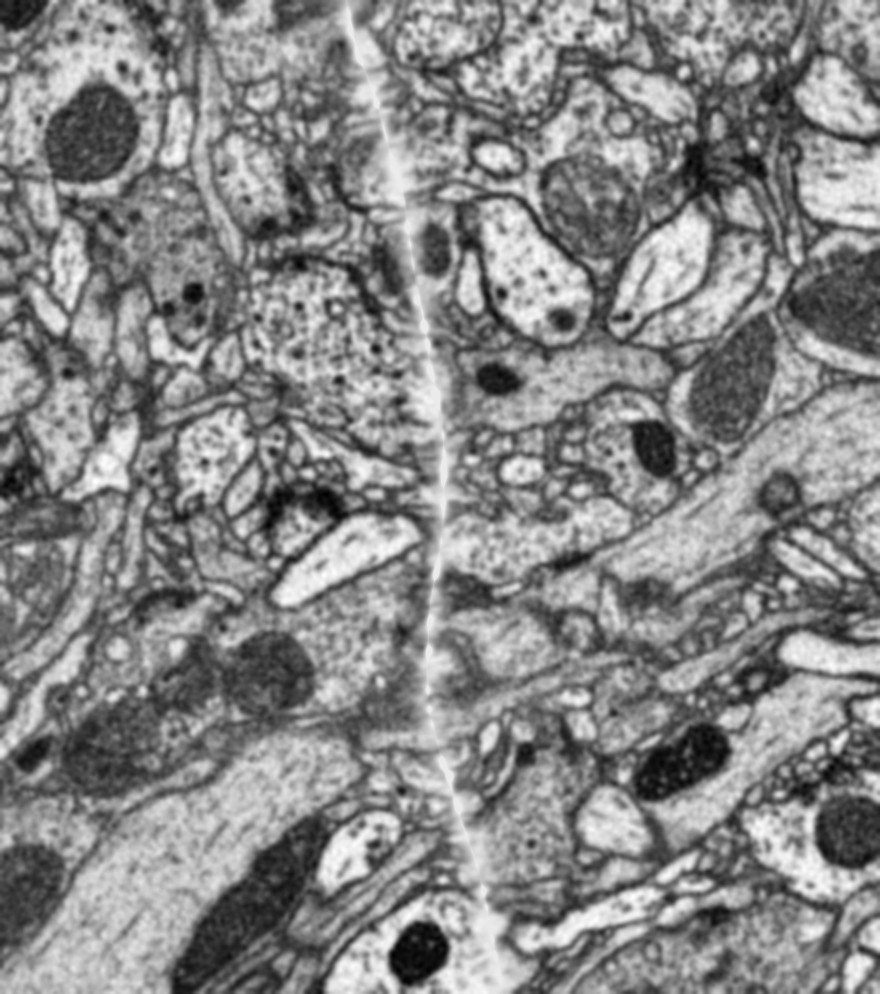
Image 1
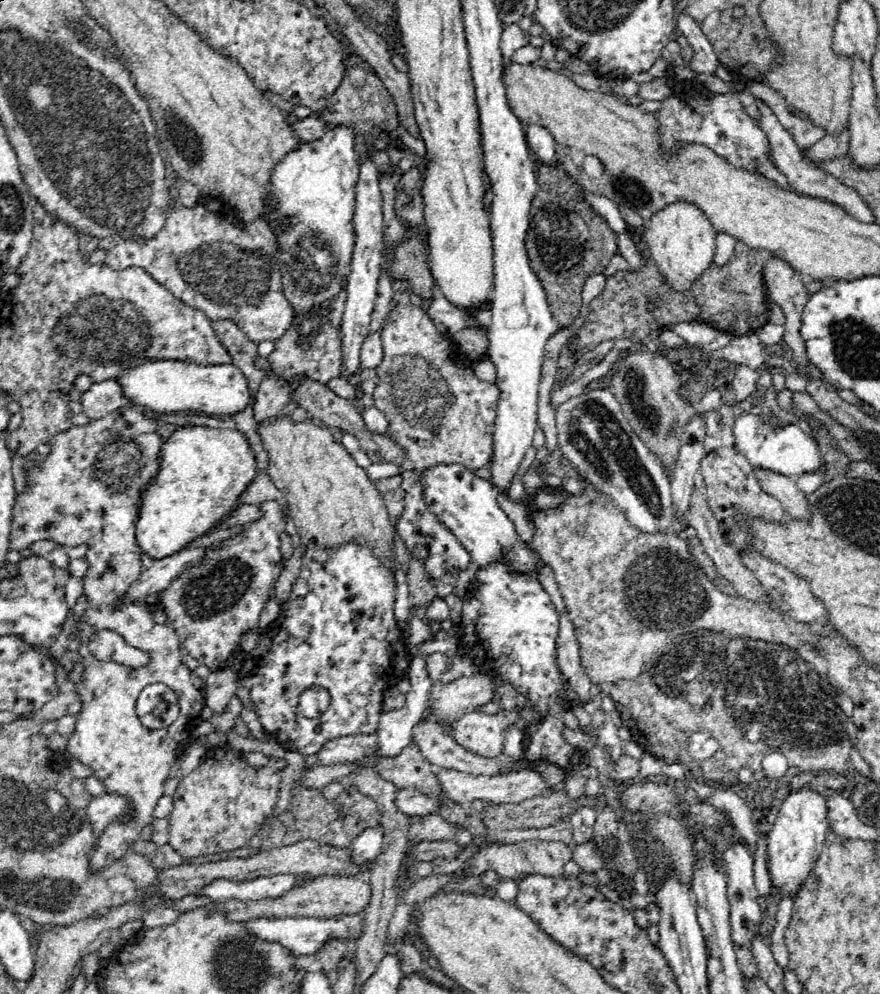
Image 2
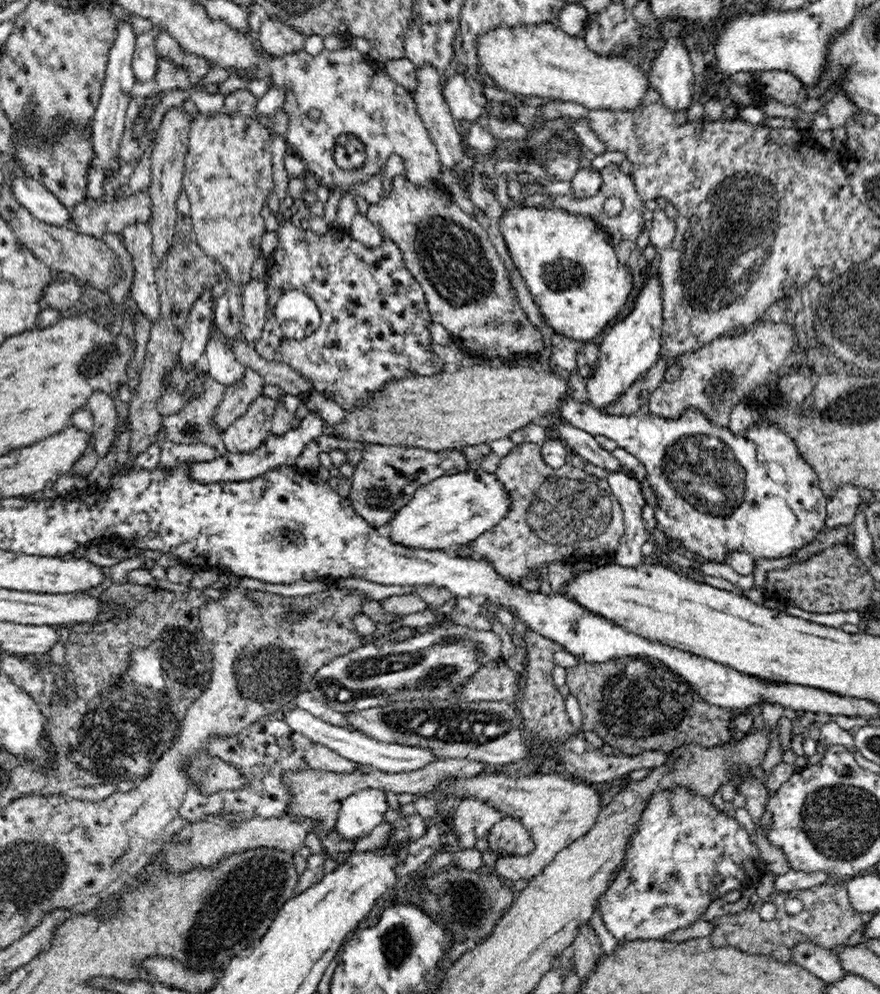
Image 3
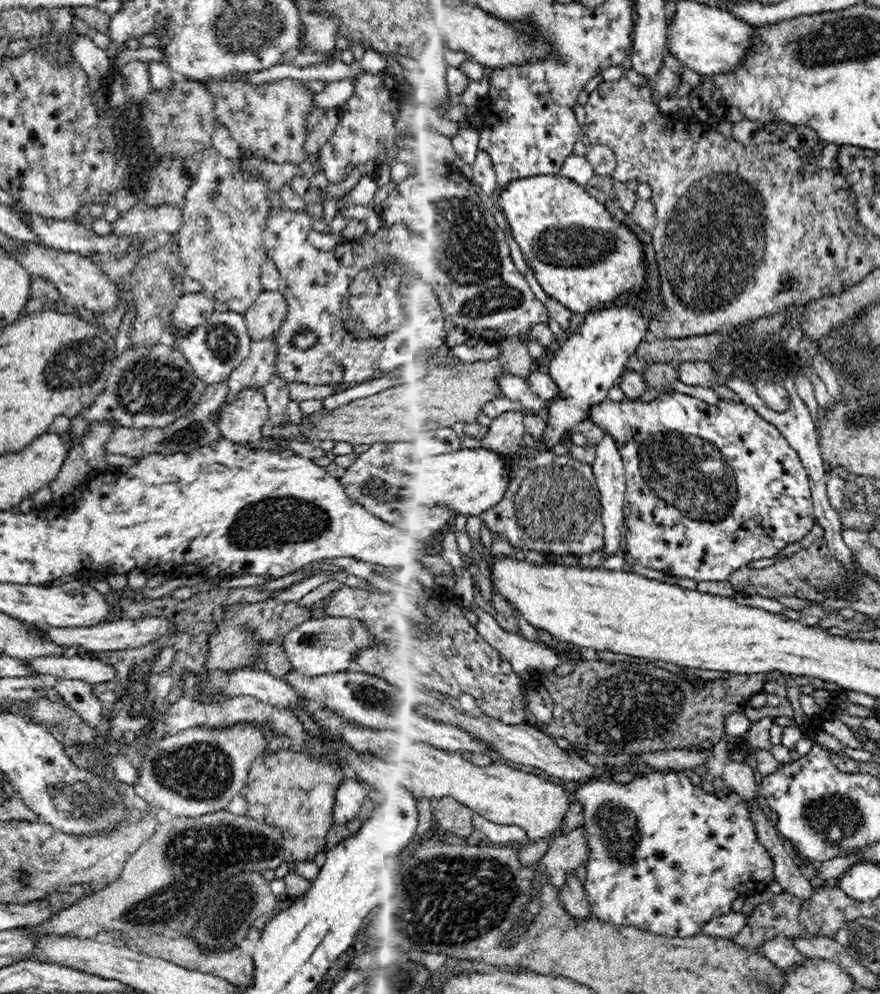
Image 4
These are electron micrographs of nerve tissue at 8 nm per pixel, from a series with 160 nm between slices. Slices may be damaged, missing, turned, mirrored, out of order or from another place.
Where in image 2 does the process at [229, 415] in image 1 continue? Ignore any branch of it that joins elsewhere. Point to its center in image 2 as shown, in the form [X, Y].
[482, 733]

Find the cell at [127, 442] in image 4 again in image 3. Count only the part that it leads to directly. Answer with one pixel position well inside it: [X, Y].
[194, 425]

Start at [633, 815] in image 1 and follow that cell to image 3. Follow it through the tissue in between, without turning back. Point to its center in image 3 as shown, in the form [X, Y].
[560, 815]

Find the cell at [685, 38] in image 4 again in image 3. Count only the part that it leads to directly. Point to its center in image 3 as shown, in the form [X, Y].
[797, 41]

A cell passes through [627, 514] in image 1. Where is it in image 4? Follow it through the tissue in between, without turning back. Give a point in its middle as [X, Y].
[549, 504]

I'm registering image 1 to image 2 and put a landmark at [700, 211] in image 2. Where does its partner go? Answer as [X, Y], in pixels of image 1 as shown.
[604, 839]

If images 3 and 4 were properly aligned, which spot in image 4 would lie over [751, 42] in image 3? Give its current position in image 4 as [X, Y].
[727, 50]

